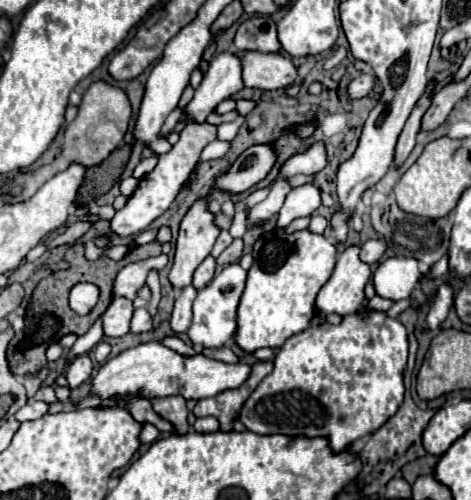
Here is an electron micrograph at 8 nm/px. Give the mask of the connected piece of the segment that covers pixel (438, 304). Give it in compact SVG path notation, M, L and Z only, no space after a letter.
M442 283L436 291L436 297L434 297L434 303L428 311L428 317L426 317L426 325L430 329L438 329L440 323L448 317L448 311L452 309L452 299L454 299L454 291L448 283Z

